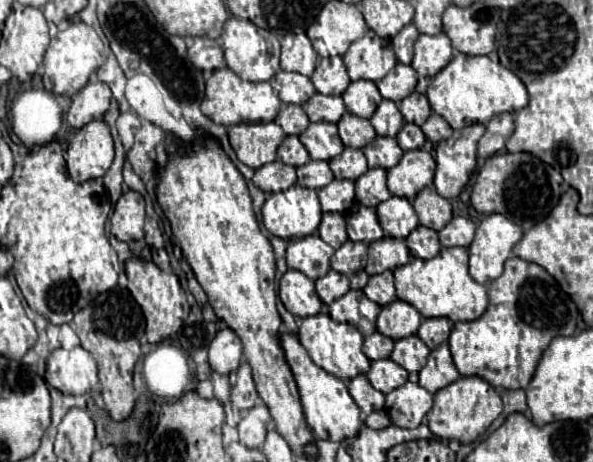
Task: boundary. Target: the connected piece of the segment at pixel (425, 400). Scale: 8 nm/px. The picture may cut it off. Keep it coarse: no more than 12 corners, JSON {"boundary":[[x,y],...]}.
{"boundary":[[420,384],[386,394],[396,426],[418,428],[434,404]]}

